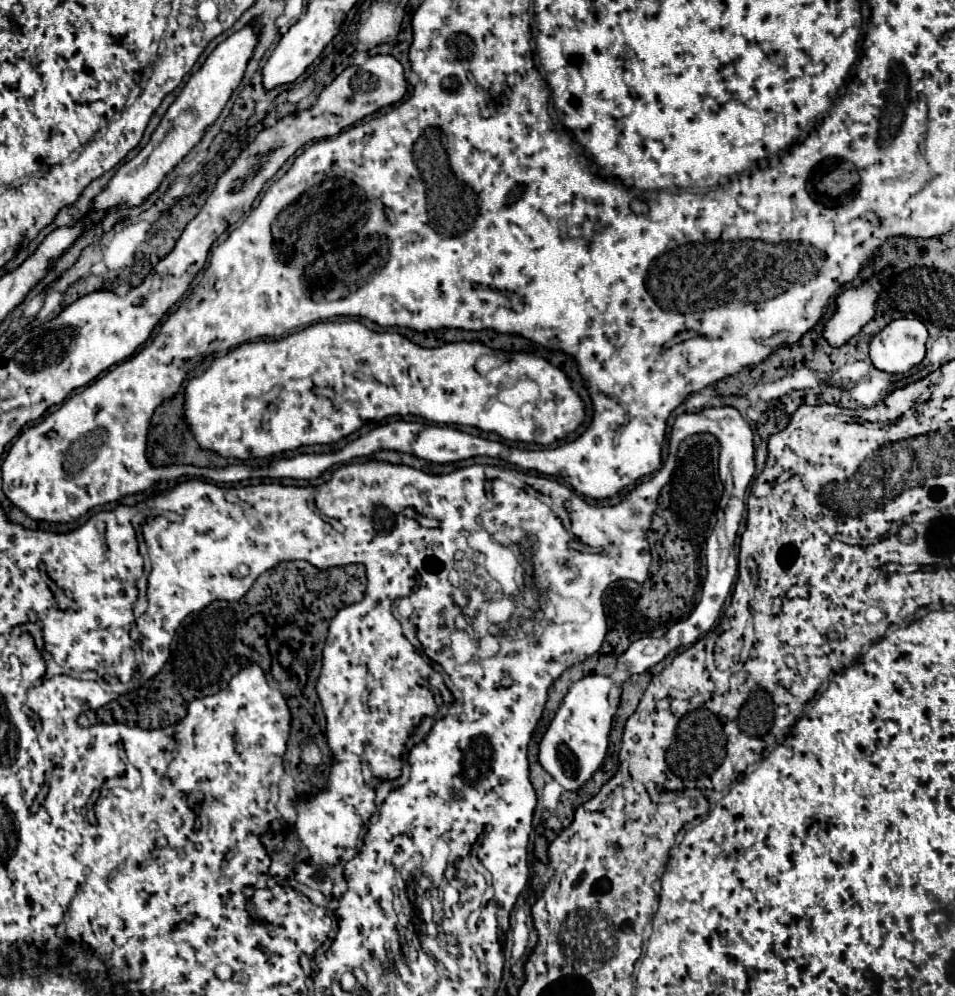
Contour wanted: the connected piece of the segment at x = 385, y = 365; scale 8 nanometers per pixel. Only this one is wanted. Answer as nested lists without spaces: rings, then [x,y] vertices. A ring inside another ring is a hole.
[[[353,319],[317,322],[277,341],[245,343],[229,351],[225,357],[215,359],[201,377],[191,379],[185,387],[185,419],[203,449],[237,459],[269,457],[273,453],[293,451],[315,443],[335,443],[355,433],[363,423],[381,421],[389,415],[419,415],[431,423],[471,425],[481,431],[497,433],[509,441],[537,445],[555,443],[583,423],[583,401],[571,389],[569,379],[561,369],[541,357],[519,353],[511,363],[493,369],[487,375],[479,375],[475,363],[485,353],[485,345],[465,341],[447,343],[439,349],[423,349],[397,333],[375,333]],[[519,377],[527,377],[539,385],[539,399],[513,411],[513,423],[483,423],[487,421],[487,409],[497,391],[501,387],[511,387]]]

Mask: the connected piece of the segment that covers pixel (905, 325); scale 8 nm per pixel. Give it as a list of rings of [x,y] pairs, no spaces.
[[[897,319],[871,341],[871,361],[877,369],[905,373],[925,357],[927,327],[919,319]]]

